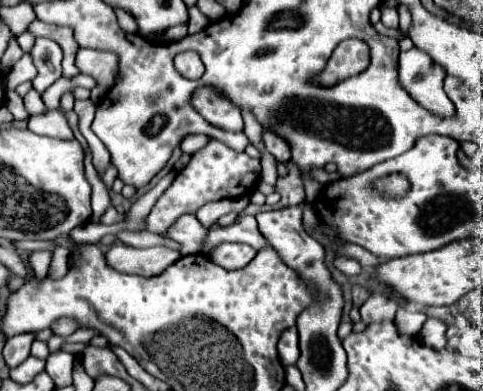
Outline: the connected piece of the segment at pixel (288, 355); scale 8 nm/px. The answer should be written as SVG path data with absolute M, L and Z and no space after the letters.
M295 327L283 331L283 335L279 339L279 357L281 357L281 363L285 367L297 363L297 359L299 359L299 335L297 335Z

